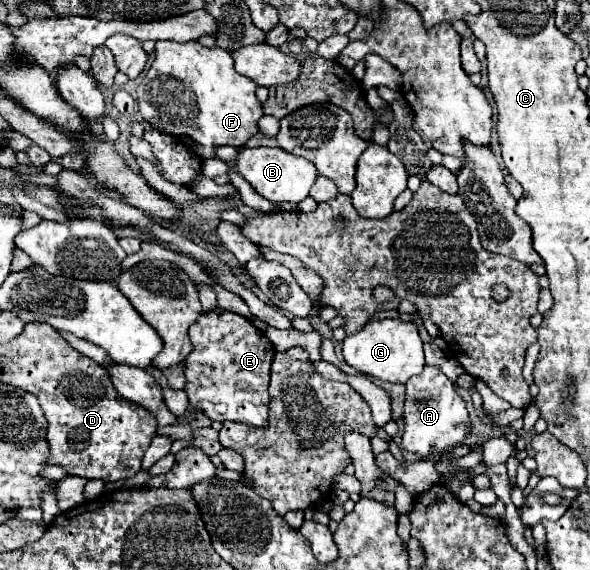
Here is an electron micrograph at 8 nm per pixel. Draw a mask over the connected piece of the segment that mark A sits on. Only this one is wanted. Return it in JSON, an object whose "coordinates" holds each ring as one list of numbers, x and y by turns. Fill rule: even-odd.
{"coordinates":[[424,366,420,376,406,382,406,404,404,404,404,436,402,446,418,456,434,456,442,450,464,444,468,434,468,412,464,400,454,392,456,386,436,366]]}

